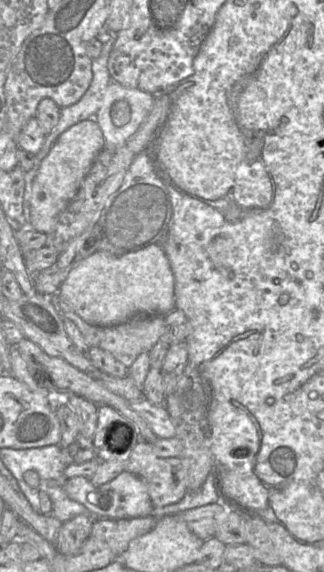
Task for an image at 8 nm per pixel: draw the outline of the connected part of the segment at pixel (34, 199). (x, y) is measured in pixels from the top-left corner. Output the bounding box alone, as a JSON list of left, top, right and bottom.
[24,119,104,234]

